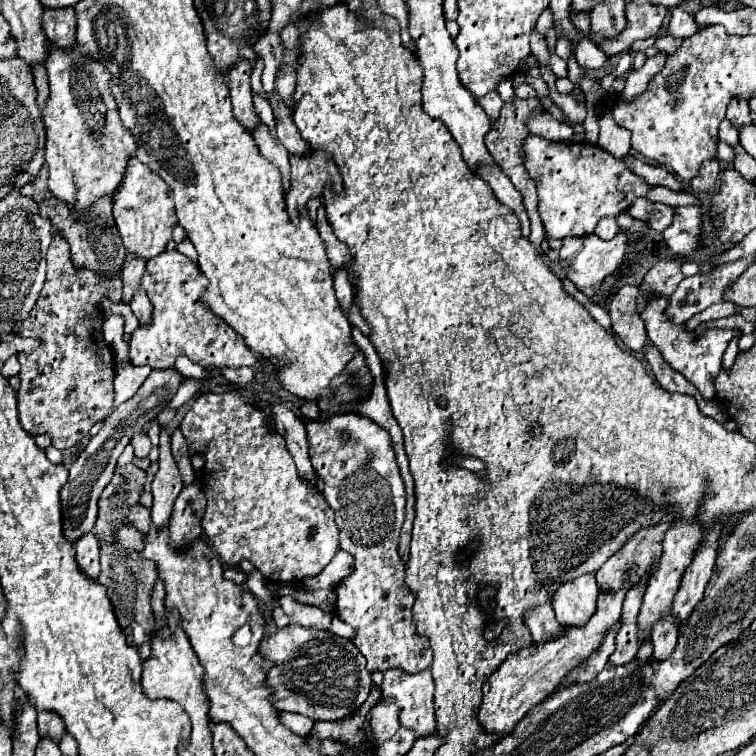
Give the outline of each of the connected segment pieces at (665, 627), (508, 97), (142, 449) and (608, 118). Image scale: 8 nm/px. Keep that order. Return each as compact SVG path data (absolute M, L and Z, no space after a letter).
M666 617L666 621L660 621L658 625L654 625L652 629L652 661L664 661L668 659L674 649L676 649L676 641L678 641L678 631L674 629L674 621L670 621L670 617Z
M510 77L506 81L502 81L502 85L498 85L498 95L502 97L504 103L510 103L516 99L516 93L512 89L512 83L510 83Z
M135 433L132 437L131 444L134 448L134 453L136 453L136 457L140 457L140 459L148 457L148 453L152 449L150 439L146 435L142 435L142 433Z
M606 109L598 115L598 125L600 125L600 135L598 135L598 145L602 149L606 149L608 153L612 153L614 157L622 159L624 155L630 153L630 131L620 127L614 117L612 111Z

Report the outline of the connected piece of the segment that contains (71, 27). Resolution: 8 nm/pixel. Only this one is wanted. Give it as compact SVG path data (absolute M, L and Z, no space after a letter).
M44 9L42 25L48 39L64 49L70 51L76 41L76 13L74 9Z

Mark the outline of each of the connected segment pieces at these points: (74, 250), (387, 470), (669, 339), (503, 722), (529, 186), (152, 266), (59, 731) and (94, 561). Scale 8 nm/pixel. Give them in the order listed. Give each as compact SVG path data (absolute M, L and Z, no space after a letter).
M42 169L42 173L38 175L38 179L32 183L32 187L28 185L24 189L24 195L30 197L38 203L38 213L46 219L50 219L52 227L58 231L60 237L64 237L70 243L70 257L72 263L76 265L76 269L88 269L92 273L96 273L98 277L114 277L120 275L122 263L126 259L126 249L122 249L122 241L118 241L118 229L114 225L112 219L112 207L110 201L96 201L90 209L90 213L84 213L82 219L74 221L74 217L70 217L68 205L60 199L56 199L48 187L46 187L46 169Z
M336 413L316 421L306 419L306 435L308 449L314 471L318 479L324 483L324 497L328 505L336 513L336 525L340 531L340 549L354 557L354 569L336 585L336 615L354 627L352 643L368 661L368 671L388 671L402 669L408 675L422 673L430 667L432 649L426 637L418 637L414 633L414 625L410 621L410 605L414 603L414 595L406 589L404 583L404 563L398 555L398 537L404 521L404 505L406 493L400 477L400 469L396 465L392 439L386 429L376 425L372 419L362 417L358 413Z
M654 301L654 305L648 305L642 311L642 319L646 323L646 331L654 347L662 353L664 361L678 373L682 373L700 393L706 401L716 399L716 389L714 389L714 379L718 377L722 369L722 355L728 347L728 341L736 339L740 335L738 329L712 329L706 331L700 337L694 337L692 333L686 333L680 325L670 325L666 317L662 317L662 309L666 307L666 301Z
M626 587L618 593L600 593L598 597L598 609L592 617L592 621L586 623L586 627L576 629L564 629L562 637L556 641L544 641L534 643L530 649L520 649L518 653L512 653L506 657L506 661L500 665L498 671L492 673L492 677L484 685L484 697L480 705L478 719L482 721L482 727L490 733L508 735L516 723L540 701L544 701L546 695L554 693L562 677L576 667L576 663L584 661L602 641L604 631L614 625L614 621L620 619L622 613L622 601L626 595Z
M506 105L504 111L502 111L502 115L500 115L500 119L492 123L490 133L486 135L486 147L488 147L488 151L492 153L492 157L498 161L500 169L510 177L510 181L514 183L514 187L522 193L522 197L524 197L524 207L526 207L526 213L528 213L528 217L530 217L530 229L532 229L528 241L530 241L530 245L540 247L546 235L544 235L544 225L542 225L542 221L540 221L540 215L538 215L538 211L536 211L536 185L534 185L534 181L528 177L528 173L526 173L526 169L524 169L524 165L522 165L522 153L520 153L520 145L522 145L522 143L518 143L518 141L522 141L522 139L528 137L528 127L506 125L506 121L508 121L510 117L518 117L518 115L508 115L508 105Z
M166 251L146 263L142 287L146 289L154 307L154 319L148 327L138 327L130 339L130 359L134 365L148 365L152 369L174 369L176 359L186 355L190 361L204 369L238 369L260 367L260 361L244 345L242 337L226 325L220 317L214 317L210 309L202 305L206 277L190 263L188 257L176 251Z
M38 713L38 735L42 739L60 741L64 735L62 719L56 713Z
M84 533L80 539L76 539L76 561L82 567L84 573L88 573L88 577L96 579L100 573L100 545L96 535Z

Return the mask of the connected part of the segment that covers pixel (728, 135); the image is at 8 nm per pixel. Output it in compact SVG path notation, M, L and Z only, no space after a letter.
M724 118L719 127L718 139L734 147L739 143L739 131Z

